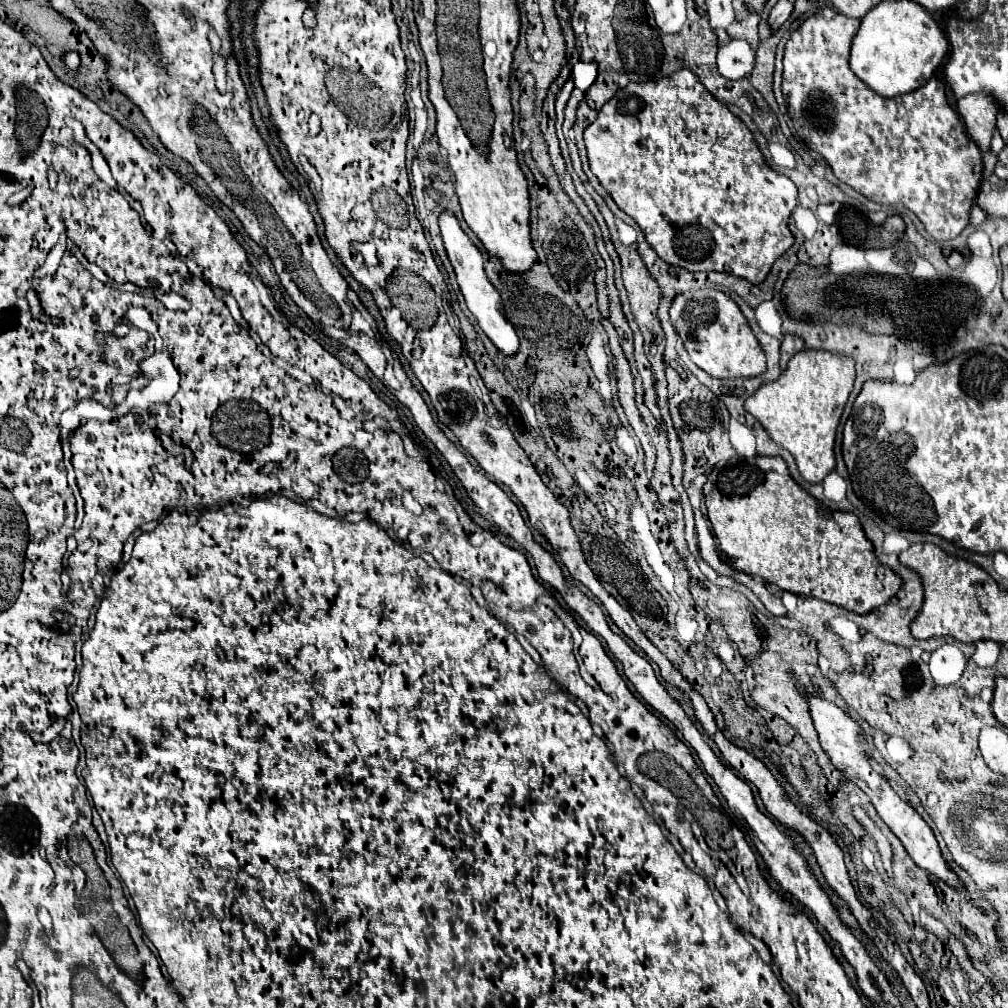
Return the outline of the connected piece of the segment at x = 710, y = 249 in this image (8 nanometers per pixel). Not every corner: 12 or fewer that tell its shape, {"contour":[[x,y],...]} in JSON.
{"contour":[[689,69],[629,83],[591,171],[669,265],[761,283],[795,183]]}

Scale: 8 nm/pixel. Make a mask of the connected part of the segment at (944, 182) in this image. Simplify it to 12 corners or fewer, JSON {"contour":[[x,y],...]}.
{"contour":[[859,19],[791,33],[783,95],[841,183],[931,237],[969,225],[983,155],[941,79],[883,97]]}

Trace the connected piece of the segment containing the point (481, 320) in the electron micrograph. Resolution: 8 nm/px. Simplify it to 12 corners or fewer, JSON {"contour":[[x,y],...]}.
{"contour":[[451,211],[439,227],[467,309],[507,357],[519,351],[483,255]]}

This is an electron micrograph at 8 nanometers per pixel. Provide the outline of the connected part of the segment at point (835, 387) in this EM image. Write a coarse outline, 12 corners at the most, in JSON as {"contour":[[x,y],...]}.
{"contour":[[795,353],[745,409],[809,483],[835,469],[855,361]]}

